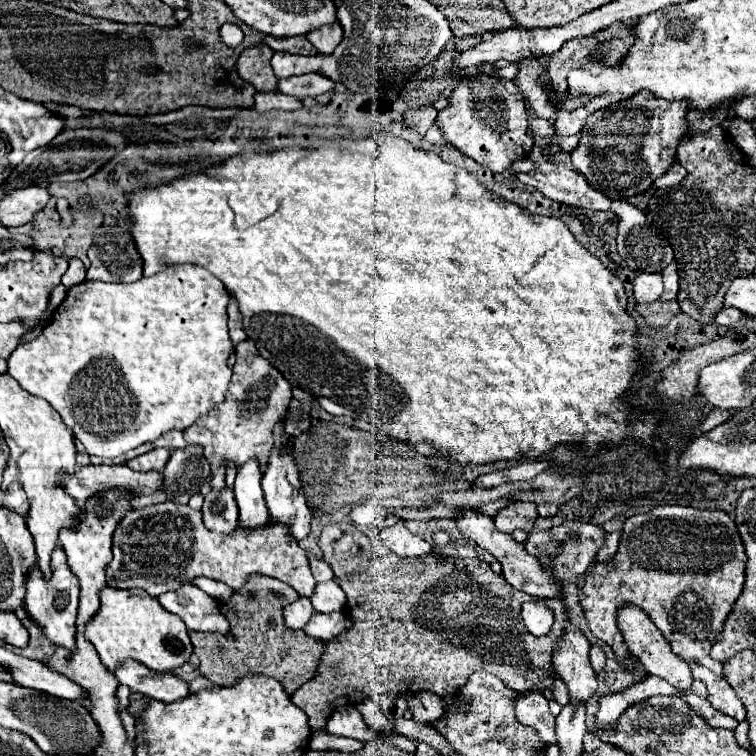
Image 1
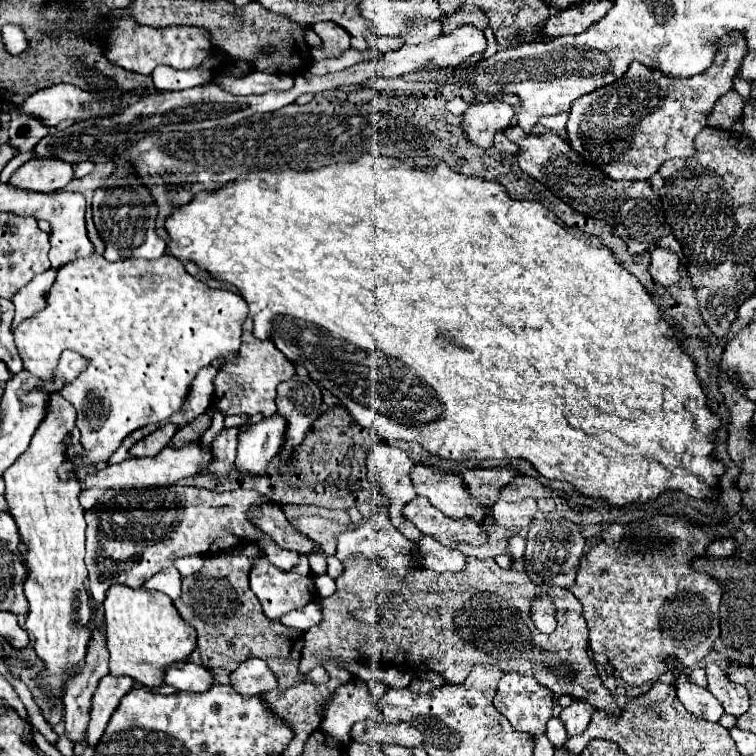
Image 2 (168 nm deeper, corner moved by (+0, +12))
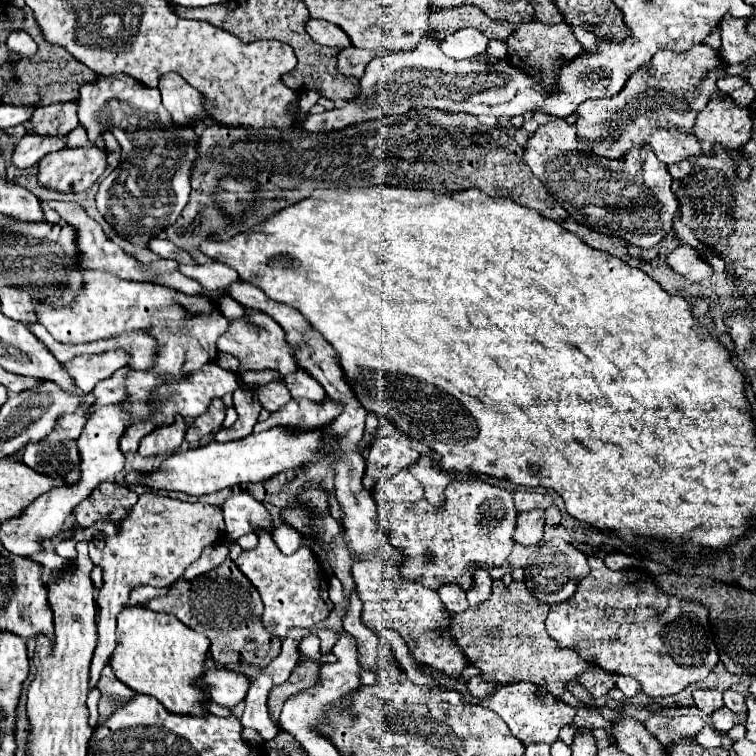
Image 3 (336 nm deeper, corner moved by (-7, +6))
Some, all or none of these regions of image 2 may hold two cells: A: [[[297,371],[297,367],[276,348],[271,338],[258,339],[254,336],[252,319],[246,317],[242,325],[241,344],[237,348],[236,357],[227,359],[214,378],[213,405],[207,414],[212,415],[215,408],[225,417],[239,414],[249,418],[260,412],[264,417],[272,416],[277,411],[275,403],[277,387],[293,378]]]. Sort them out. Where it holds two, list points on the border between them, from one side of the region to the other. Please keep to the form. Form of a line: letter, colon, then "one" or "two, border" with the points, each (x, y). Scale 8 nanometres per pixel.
A: one

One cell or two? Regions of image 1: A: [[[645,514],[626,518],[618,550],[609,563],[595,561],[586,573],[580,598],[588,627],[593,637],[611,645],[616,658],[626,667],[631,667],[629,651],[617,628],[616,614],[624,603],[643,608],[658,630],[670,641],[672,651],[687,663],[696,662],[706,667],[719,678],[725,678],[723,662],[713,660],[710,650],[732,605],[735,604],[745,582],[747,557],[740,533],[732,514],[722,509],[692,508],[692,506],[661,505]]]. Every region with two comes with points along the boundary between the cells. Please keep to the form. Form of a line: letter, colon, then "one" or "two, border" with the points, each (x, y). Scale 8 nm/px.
A: one

